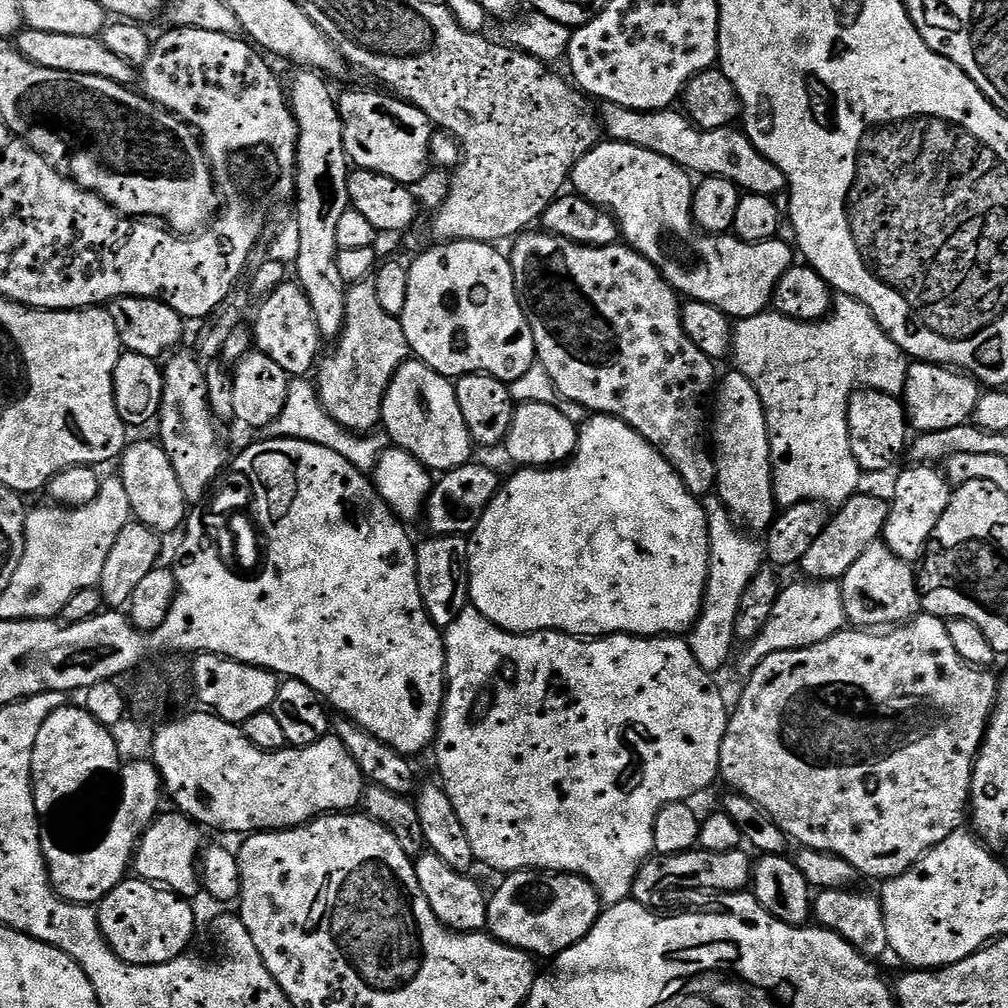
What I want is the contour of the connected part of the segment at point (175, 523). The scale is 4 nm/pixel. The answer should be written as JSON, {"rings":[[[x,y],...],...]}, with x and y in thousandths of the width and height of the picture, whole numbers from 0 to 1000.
{"rings":[[[139,437],[128,439],[118,453],[117,471],[129,494],[131,511],[138,519],[149,522],[160,530],[178,529],[184,523],[188,507],[188,498],[177,478],[177,470],[173,470],[173,462],[158,439]]]}

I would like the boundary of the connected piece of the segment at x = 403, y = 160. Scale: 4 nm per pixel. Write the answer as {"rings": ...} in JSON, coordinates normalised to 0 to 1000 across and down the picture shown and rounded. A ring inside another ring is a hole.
{"rings":[[[377,91],[336,92],[343,153],[353,167],[383,173],[383,177],[391,177],[396,183],[413,185],[427,168],[426,145],[431,124],[419,109],[405,100]]]}

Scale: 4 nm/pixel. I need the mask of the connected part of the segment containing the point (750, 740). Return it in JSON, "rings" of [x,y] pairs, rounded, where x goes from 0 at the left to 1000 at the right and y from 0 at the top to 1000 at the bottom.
{"rings":[[[914,609],[899,619],[885,621],[880,625],[834,625],[808,641],[789,643],[783,647],[765,647],[741,672],[742,680],[739,681],[738,688],[735,688],[730,702],[728,698],[728,705],[725,707],[722,723],[716,736],[713,773],[715,775],[719,774],[723,778],[721,781],[725,785],[744,792],[744,796],[752,799],[776,822],[783,834],[790,836],[791,833],[791,838],[794,841],[807,841],[813,845],[822,845],[831,851],[839,851],[839,855],[843,855],[843,859],[847,859],[853,864],[854,870],[861,872],[862,869],[863,872],[870,873],[870,875],[885,873],[899,863],[903,863],[924,841],[931,839],[931,835],[942,831],[942,827],[953,824],[955,817],[952,816],[955,813],[957,816],[958,811],[961,809],[962,791],[964,788],[964,765],[968,759],[968,749],[972,747],[972,742],[976,738],[976,730],[980,727],[980,716],[984,713],[984,705],[988,703],[988,691],[992,689],[992,677],[989,668],[986,668],[987,666],[984,665],[967,663],[965,659],[960,659],[954,653],[950,653],[950,645],[946,645],[946,637],[942,637],[939,618],[934,612],[920,609]]]}

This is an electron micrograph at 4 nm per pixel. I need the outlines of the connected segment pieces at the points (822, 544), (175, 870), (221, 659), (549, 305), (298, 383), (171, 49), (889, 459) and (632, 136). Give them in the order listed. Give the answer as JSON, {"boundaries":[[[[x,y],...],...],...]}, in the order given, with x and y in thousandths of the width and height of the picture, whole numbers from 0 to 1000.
{"boundaries":[[[[850,490],[832,501],[827,511],[822,515],[821,521],[808,534],[808,542],[800,546],[794,555],[793,566],[799,567],[801,574],[806,577],[829,577],[851,558],[853,551],[858,548],[859,542],[870,539],[877,531],[877,523],[881,517],[883,500],[880,495],[873,492],[857,492]]],[[[178,804],[170,805],[156,809],[150,819],[143,824],[142,831],[135,838],[133,865],[138,872],[145,873],[148,877],[162,879],[177,889],[191,891],[200,885],[200,869],[196,864],[200,853],[200,821],[186,808]]],[[[207,647],[195,650],[189,656],[189,671],[193,693],[198,693],[202,697],[199,699],[211,710],[219,710],[224,716],[235,720],[242,719],[244,712],[252,712],[252,708],[267,705],[280,678],[273,667]]],[[[521,228],[511,235],[508,244],[506,257],[508,271],[512,277],[512,290],[516,294],[516,302],[524,313],[526,327],[530,331],[532,355],[542,367],[542,371],[546,371],[553,390],[573,399],[582,405],[584,410],[611,413],[624,421],[634,433],[645,438],[645,442],[653,445],[657,454],[661,454],[661,458],[665,458],[665,462],[677,474],[681,486],[685,486],[691,494],[703,491],[710,483],[710,458],[704,447],[704,398],[712,381],[711,362],[703,353],[696,351],[696,347],[692,347],[688,339],[685,339],[677,317],[677,298],[671,287],[663,283],[661,276],[649,264],[649,260],[645,260],[638,252],[619,240],[612,240],[600,246],[589,246],[581,242],[571,242],[557,234],[549,234],[547,230]]],[[[294,375],[287,380],[284,403],[280,403],[280,411],[276,411],[272,419],[268,419],[264,433],[268,437],[303,437],[323,446],[331,446],[331,450],[339,450],[343,458],[362,470],[372,469],[374,458],[387,443],[387,438],[380,428],[358,431],[348,429],[333,419],[317,398],[314,382],[306,375]]],[[[178,26],[171,30],[154,41],[149,58],[145,58],[143,66],[138,68],[138,82],[143,82],[142,94],[194,128],[213,179],[234,183],[234,187],[254,187],[254,183],[262,179],[262,163],[266,163],[266,167],[270,167],[270,183],[275,185],[276,190],[293,191],[294,146],[298,130],[283,84],[282,87],[278,84],[269,65],[261,60],[263,57],[237,35],[225,36],[209,30]]],[[[852,385],[841,400],[841,430],[843,446],[851,458],[854,469],[881,468],[894,455],[898,455],[903,439],[901,411],[894,394],[866,385]]],[[[599,103],[597,127],[602,134],[603,131],[607,134],[604,136],[608,140],[628,143],[649,153],[657,153],[657,157],[665,157],[665,161],[684,172],[694,171],[695,176],[715,175],[731,183],[739,191],[747,190],[770,196],[773,195],[773,190],[775,193],[782,186],[782,178],[776,173],[776,169],[772,169],[772,165],[764,161],[764,157],[757,155],[737,130],[726,125],[699,129],[691,127],[675,109],[634,111],[612,103]]]]}

